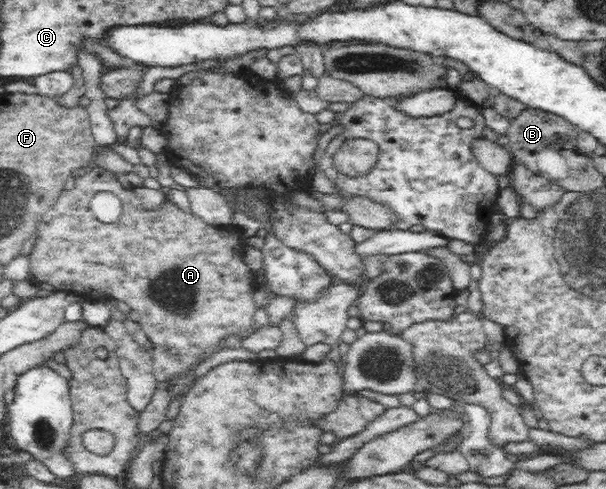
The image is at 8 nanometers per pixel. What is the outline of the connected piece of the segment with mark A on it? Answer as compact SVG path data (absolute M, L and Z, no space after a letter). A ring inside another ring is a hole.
M92 167L84 175L77 176L74 187L67 191L68 193L66 190L61 193L54 209L40 219L37 227L38 237L30 254L32 278L37 284L42 282L54 286L57 291L86 293L94 297L98 297L100 293L112 295L114 299L124 301L138 314L138 323L152 343L150 352L156 378L155 395L152 395L150 403L140 412L140 430L148 435L166 420L166 411L174 399L173 388L178 379L186 377L190 371L195 371L204 359L220 351L230 335L246 339L257 331L254 323L257 311L254 292L259 284L252 269L244 263L248 241L243 239L238 230L230 226L210 225L193 212L184 212L169 200L156 209L146 211L140 198L132 189L124 188L117 180L116 174L99 167ZM99 191L114 193L121 199L124 214L120 223L106 227L105 223L100 223L90 213L91 199Z

